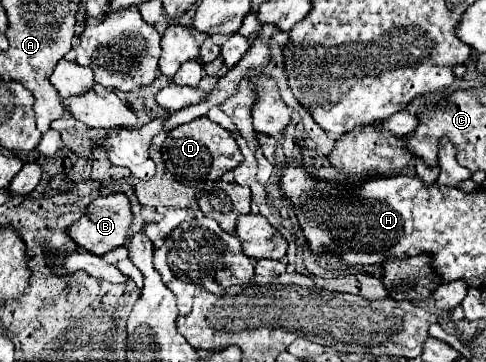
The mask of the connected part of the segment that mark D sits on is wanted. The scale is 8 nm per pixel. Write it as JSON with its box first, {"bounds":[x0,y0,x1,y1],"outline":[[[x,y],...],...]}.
{"bounds":[161,117,243,189],"outline":[[[197,117],[195,121],[171,129],[163,141],[161,151],[167,171],[173,173],[177,181],[195,189],[201,189],[205,181],[217,181],[225,171],[235,169],[243,161],[241,151],[229,131],[207,117]]]}

